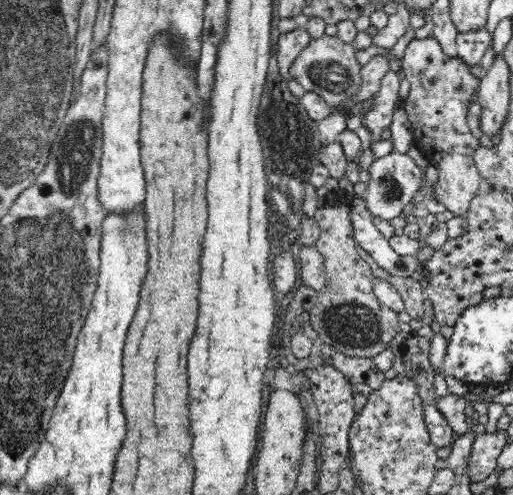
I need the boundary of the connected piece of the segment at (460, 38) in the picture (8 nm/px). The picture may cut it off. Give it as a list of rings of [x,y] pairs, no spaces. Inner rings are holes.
[[[485,27],[472,32],[458,32],[456,44],[458,47],[458,57],[474,66],[481,63],[486,50],[492,47],[493,35]]]

